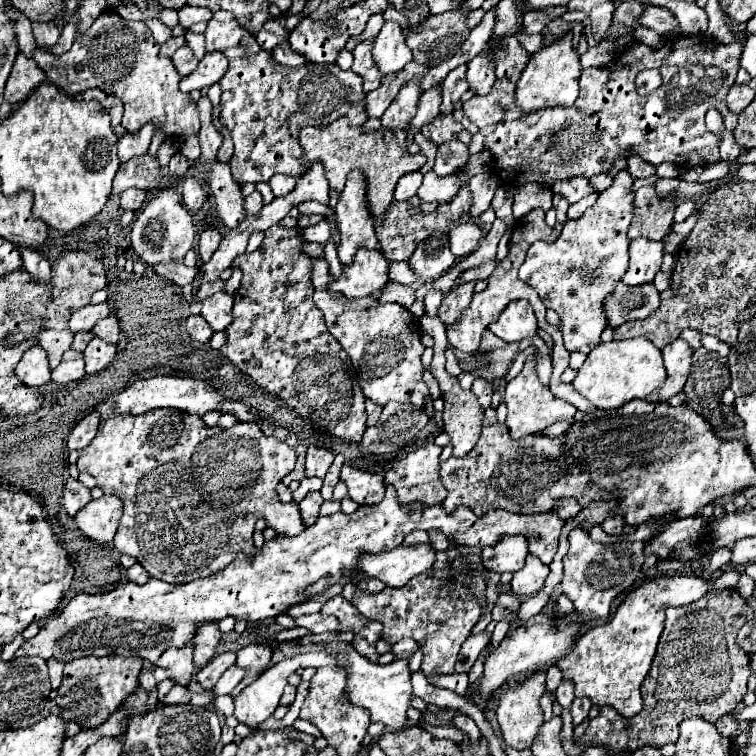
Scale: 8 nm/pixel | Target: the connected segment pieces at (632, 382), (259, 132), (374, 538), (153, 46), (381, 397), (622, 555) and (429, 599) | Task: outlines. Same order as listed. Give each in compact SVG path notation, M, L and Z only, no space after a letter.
M632 338L598 344L588 354L572 384L576 392L586 396L594 406L602 410L616 410L634 398L646 398L652 390L664 384L666 376L662 352L646 338Z
M216 12L208 22L206 50L222 52L230 62L220 80L220 122L234 140L234 156L229 166L238 184L268 182L274 174L302 176L308 170L298 142L300 128L304 126L326 126L340 116L348 116L352 126L362 126L368 120L366 92L360 76L352 70L344 72L336 64L308 62L294 68L280 66L272 60L270 52L260 48L252 32L240 28L230 12Z
M394 486L386 488L386 496L380 504L372 506L360 506L352 514L332 514L332 516L320 516L316 524L308 526L298 536L276 536L272 540L266 540L262 548L254 548L252 556L238 554L236 560L232 560L224 570L192 580L188 584L168 584L156 578L150 578L146 584L132 584L126 582L118 586L112 592L106 594L78 594L74 596L68 606L62 610L62 614L54 620L50 620L46 626L40 628L40 634L36 638L30 638L24 642L24 646L16 652L16 656L40 656L44 660L58 658L62 662L70 662L80 656L106 656L106 654L122 654L122 656L138 656L142 660L148 660L152 664L158 662L158 656L168 650L170 646L182 646L184 642L192 640L196 634L196 628L200 624L208 622L220 622L226 616L232 616L236 620L246 622L260 622L266 618L276 618L278 614L286 614L290 606L302 604L308 600L308 594L304 590L318 582L320 578L328 578L328 586L338 584L344 576L356 578L358 574L358 560L362 554L378 554L392 550L400 546L406 538L406 534L414 530L440 530L446 538L454 540L458 546L476 546L486 548L494 546L502 540L502 536L524 536L528 540L528 552L536 558L540 558L544 564L550 564L556 550L558 550L558 538L560 530L564 526L564 520L560 520L554 512L544 514L510 514L504 510L490 510L482 516L476 516L468 506L458 506L452 514L448 514L442 504L436 506L422 506L422 504L402 504L396 498Z
M110 10L110 12L104 12L102 16L98 16L94 20L94 24L80 38L74 40L72 48L66 54L54 56L44 50L34 50L34 60L40 64L40 68L44 68L48 80L70 96L86 92L88 88L100 88L106 94L122 98L122 104L124 104L122 126L128 132L138 132L144 124L152 122L154 126L164 128L168 132L168 136L186 138L188 134L196 134L200 130L198 108L196 108L196 102L190 98L190 94L184 94L178 90L178 82L182 76L174 68L172 60L160 58L158 52L160 52L160 44L154 40L152 32L148 30L148 26L144 22L124 20L124 18L120 18L118 12Z
M314 292L314 304L318 310L322 310L328 332L340 342L340 346L350 356L358 374L358 384L366 398L374 400L380 406L384 406L390 400L396 400L396 402L420 404L424 408L424 402L430 400L430 394L428 394L428 386L422 380L424 370L422 370L420 356L424 352L424 346L420 342L420 326L416 316L412 316L400 304L380 304L374 296L348 300L346 296L340 296L336 292Z
M582 528L570 532L570 548L564 558L564 578L560 590L572 600L574 608L598 622L606 622L610 606L624 590L628 590L640 576L644 564L644 542L618 540L616 544L600 544Z
M424 572L416 578L412 578L406 588L384 588L378 594L370 594L364 592L360 588L356 588L352 604L370 620L378 620L382 622L384 630L382 630L382 638L390 644L402 640L402 638L414 638L418 642L418 646L424 652L424 662L422 662L422 672L426 674L426 678L438 674L452 674L454 672L454 664L456 664L456 656L460 652L460 646L464 644L464 640L472 634L472 628L476 626L480 614L482 614L482 602L478 598L474 598L472 590L462 584L460 580L438 580L432 578L432 572Z

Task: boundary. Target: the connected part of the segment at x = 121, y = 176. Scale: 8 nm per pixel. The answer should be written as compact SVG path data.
M150 154L136 156L120 166L114 178L112 196L120 196L128 188L142 188L142 190L154 190L164 180L164 168L160 166L158 158Z

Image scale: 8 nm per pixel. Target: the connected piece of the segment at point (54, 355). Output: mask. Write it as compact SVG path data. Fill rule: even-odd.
M48 330L48 332L40 332L40 340L38 344L48 352L50 358L50 368L56 368L62 360L62 354L66 350L70 350L72 346L72 338L74 334L70 330Z

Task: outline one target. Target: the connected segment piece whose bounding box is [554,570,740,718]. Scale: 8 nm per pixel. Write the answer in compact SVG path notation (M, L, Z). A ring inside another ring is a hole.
M726 570L716 582L704 582L690 576L660 576L644 582L628 592L626 600L618 606L608 624L588 630L574 646L572 654L558 658L554 664L562 670L564 680L574 682L576 698L590 698L594 706L612 706L620 716L632 718L642 710L640 686L650 672L656 646L664 628L664 612L668 606L684 606L700 600L710 590L736 588L740 578L738 570Z

